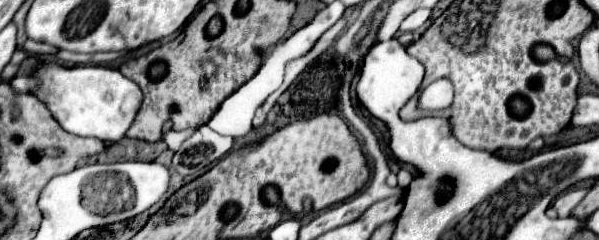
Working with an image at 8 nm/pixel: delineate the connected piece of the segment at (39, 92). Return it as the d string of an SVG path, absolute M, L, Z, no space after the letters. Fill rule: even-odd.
M40 61L34 67L32 77L38 81L32 95L48 107L62 129L80 137L96 137L104 143L116 143L124 137L142 103L142 91L134 81L124 77L118 69L102 65L62 67L50 61Z

